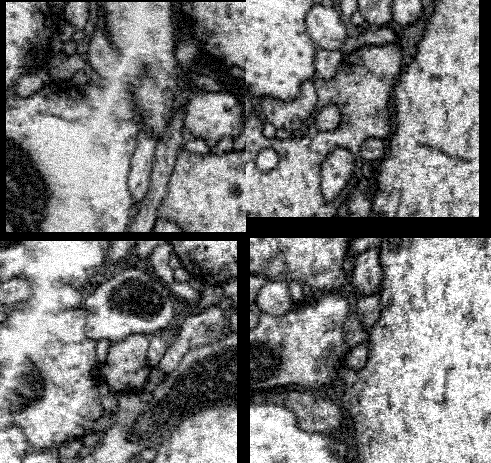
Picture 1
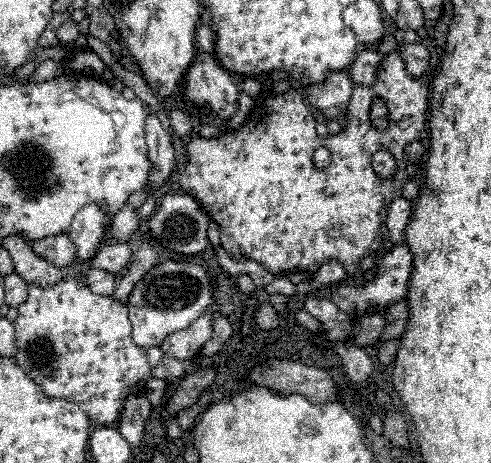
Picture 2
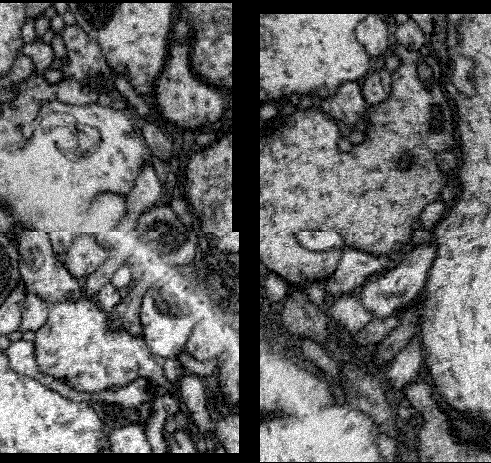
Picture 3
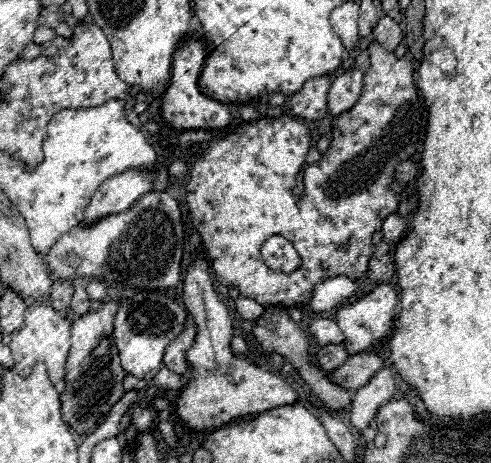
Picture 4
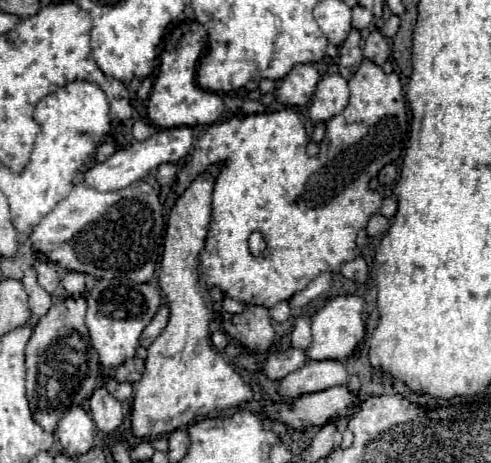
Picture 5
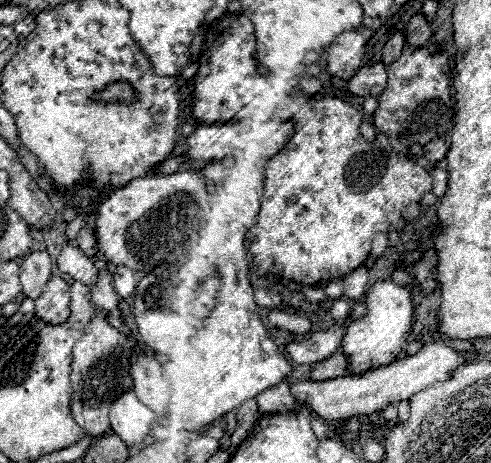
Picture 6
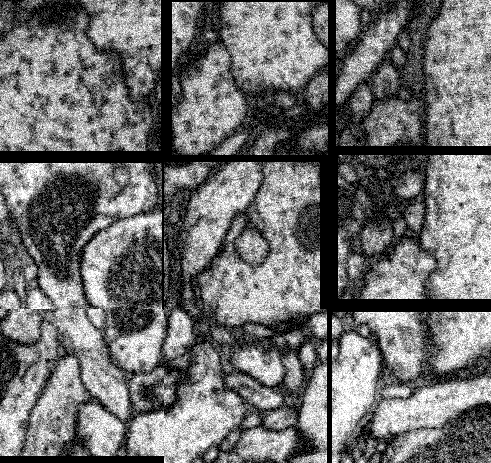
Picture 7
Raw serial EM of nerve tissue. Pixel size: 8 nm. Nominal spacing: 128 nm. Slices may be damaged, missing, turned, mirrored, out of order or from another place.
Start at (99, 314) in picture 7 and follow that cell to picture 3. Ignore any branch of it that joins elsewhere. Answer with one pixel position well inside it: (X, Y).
(123, 278)

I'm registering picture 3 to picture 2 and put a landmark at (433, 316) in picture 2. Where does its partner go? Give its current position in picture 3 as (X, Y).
(453, 303)

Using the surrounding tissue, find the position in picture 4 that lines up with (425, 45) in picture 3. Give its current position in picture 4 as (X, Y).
(405, 36)

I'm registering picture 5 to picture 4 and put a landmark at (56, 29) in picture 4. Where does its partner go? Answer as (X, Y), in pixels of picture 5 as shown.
(37, 13)

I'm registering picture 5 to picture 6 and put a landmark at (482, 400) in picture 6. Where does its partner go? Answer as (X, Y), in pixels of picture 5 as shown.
(428, 428)

